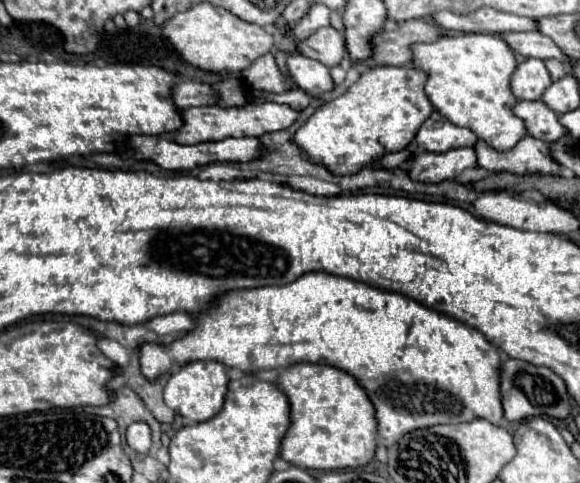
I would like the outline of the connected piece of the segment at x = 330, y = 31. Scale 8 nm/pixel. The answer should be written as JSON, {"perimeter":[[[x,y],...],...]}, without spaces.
{"perimeter":[[[319,28],[309,38],[297,42],[297,50],[313,60],[319,60],[325,66],[337,66],[345,56],[345,40],[343,34],[335,28]]]}

